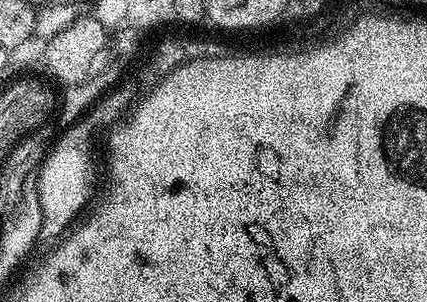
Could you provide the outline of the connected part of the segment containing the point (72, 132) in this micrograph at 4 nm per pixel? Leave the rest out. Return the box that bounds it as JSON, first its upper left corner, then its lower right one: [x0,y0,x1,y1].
[38,79,138,241]

